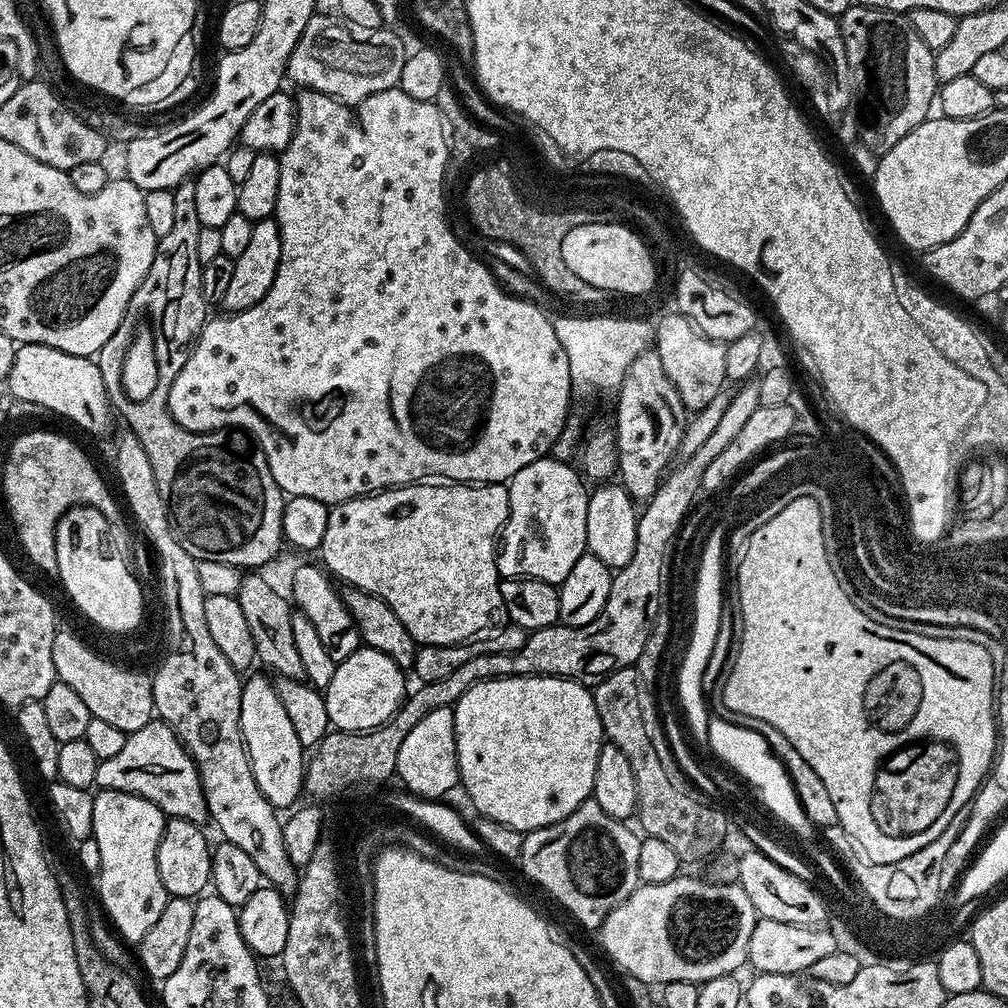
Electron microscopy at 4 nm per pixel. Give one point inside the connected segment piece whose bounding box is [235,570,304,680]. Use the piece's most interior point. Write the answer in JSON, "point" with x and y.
{"point":[269,614]}

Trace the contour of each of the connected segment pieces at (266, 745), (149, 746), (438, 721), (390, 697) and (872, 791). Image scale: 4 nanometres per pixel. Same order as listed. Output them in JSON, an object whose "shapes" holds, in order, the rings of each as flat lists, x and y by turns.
{"shapes":[[[267,675,264,676,252,676,249,680,247,677,243,681,240,729,258,790,262,790,273,808,291,809,291,804,304,792,306,749,302,742,298,742,298,734,294,734,290,714,286,714,286,706,282,706,282,698,278,698,275,683,271,679,268,681]],[[153,718,149,724,142,726,142,730,129,732,126,746,122,746,120,753,114,754,114,758,101,760,95,787,138,794,154,802,154,806,161,808,168,818,189,820,199,825,209,819,196,763,171,726,159,718]],[[452,708,430,710,426,718,422,718,411,728,410,734,398,749,396,776,403,787,415,796,425,800,439,801,444,795,460,784,460,767,456,753,455,711]],[[361,646,357,652,350,654,350,658,337,663,334,678,330,678,330,686,323,689,322,695,326,702,329,725,342,732,370,732,374,728,379,728,399,710,406,699,404,676,402,669,390,658,386,658,386,654]],[[798,499,782,507,770,522,750,534,742,551,744,564,737,566,734,576,740,599,742,634,734,666,727,669,725,675,728,677,724,680,724,704,729,708,729,713,770,722,778,734,790,738,790,746,794,746,794,750,798,750,798,754,802,754,806,763,816,771,818,778,822,778,834,802,834,810,838,810,838,823,868,863,898,862,934,842,936,836,950,826,953,813,973,802,989,775,998,745,997,713,994,711,994,685,997,679,990,654,986,654,986,650,982,650,982,646,977,646,975,642,958,642,958,638,926,638,866,618,841,591,838,582,832,579,829,559,824,557,822,520,815,500]]]}

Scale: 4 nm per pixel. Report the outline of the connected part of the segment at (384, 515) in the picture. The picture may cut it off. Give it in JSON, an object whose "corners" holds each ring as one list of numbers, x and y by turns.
{"corners":[[417,482,405,484,398,488,385,488,383,492,373,492,371,496,359,496,353,500,343,500,341,504,331,505,326,522,326,534,322,537,318,549,323,567,337,581,345,580,345,585,361,588,370,594,380,596,394,614,410,630,410,638,416,640,417,645,433,644,434,646,450,646,462,644,481,634,488,634,497,626,508,620,508,611,502,602,500,593,501,575,496,568,496,554,498,551,498,537,501,535,504,523,508,517,508,485,499,484,473,484,471,482]]}

